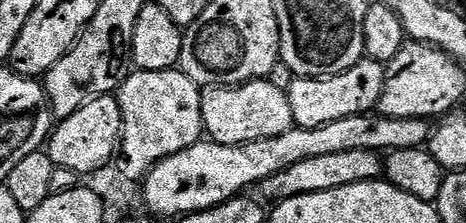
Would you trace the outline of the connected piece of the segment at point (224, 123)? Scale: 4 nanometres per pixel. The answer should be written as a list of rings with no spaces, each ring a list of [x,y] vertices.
[[[270,79],[246,81],[243,85],[212,85],[202,90],[203,128],[210,140],[222,145],[244,145],[285,135],[294,125],[286,92]]]

